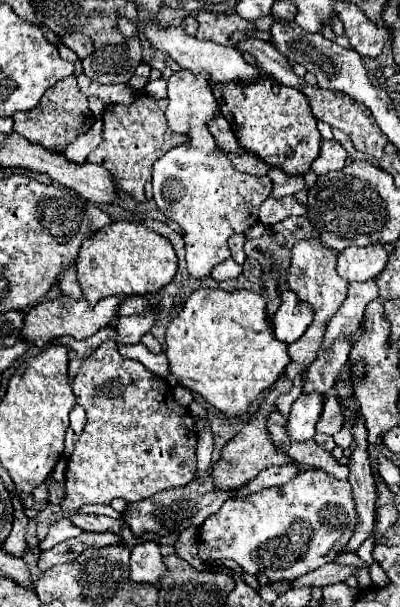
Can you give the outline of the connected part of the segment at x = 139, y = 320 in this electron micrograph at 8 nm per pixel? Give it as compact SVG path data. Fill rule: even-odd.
M151 308L151 312L145 314L133 314L119 318L119 338L123 344L139 344L141 338L151 330L153 322L157 318L157 308Z

